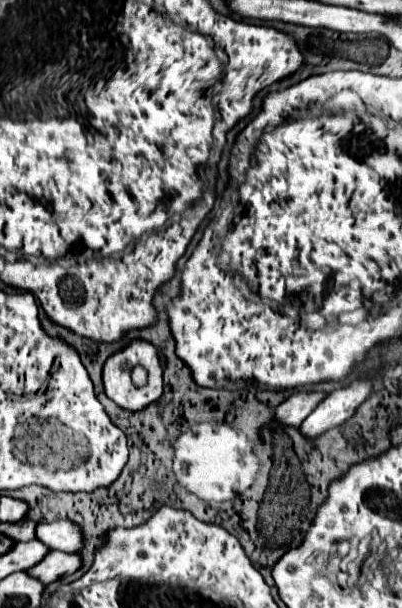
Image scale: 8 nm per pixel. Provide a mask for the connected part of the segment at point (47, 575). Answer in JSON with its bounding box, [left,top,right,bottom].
[27,551,83,585]

